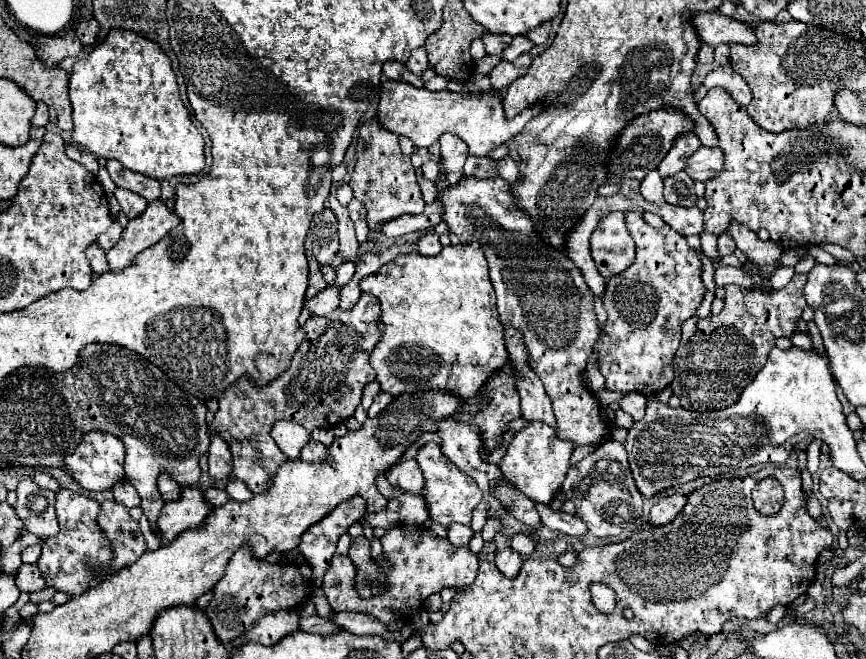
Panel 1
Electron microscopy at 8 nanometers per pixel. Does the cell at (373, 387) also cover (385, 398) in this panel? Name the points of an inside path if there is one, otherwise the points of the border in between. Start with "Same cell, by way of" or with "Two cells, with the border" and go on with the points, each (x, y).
Two cells, with the border (367, 410), (369, 410), (369, 407), (371, 407), (371, 405), (373, 404), (374, 398), (382, 390)

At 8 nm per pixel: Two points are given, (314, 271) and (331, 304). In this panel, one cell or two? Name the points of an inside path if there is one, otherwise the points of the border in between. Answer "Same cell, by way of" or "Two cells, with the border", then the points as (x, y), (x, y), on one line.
Two cells, with the border (306, 300), (315, 297), (317, 293), (323, 291), (324, 288), (328, 287), (328, 285)

